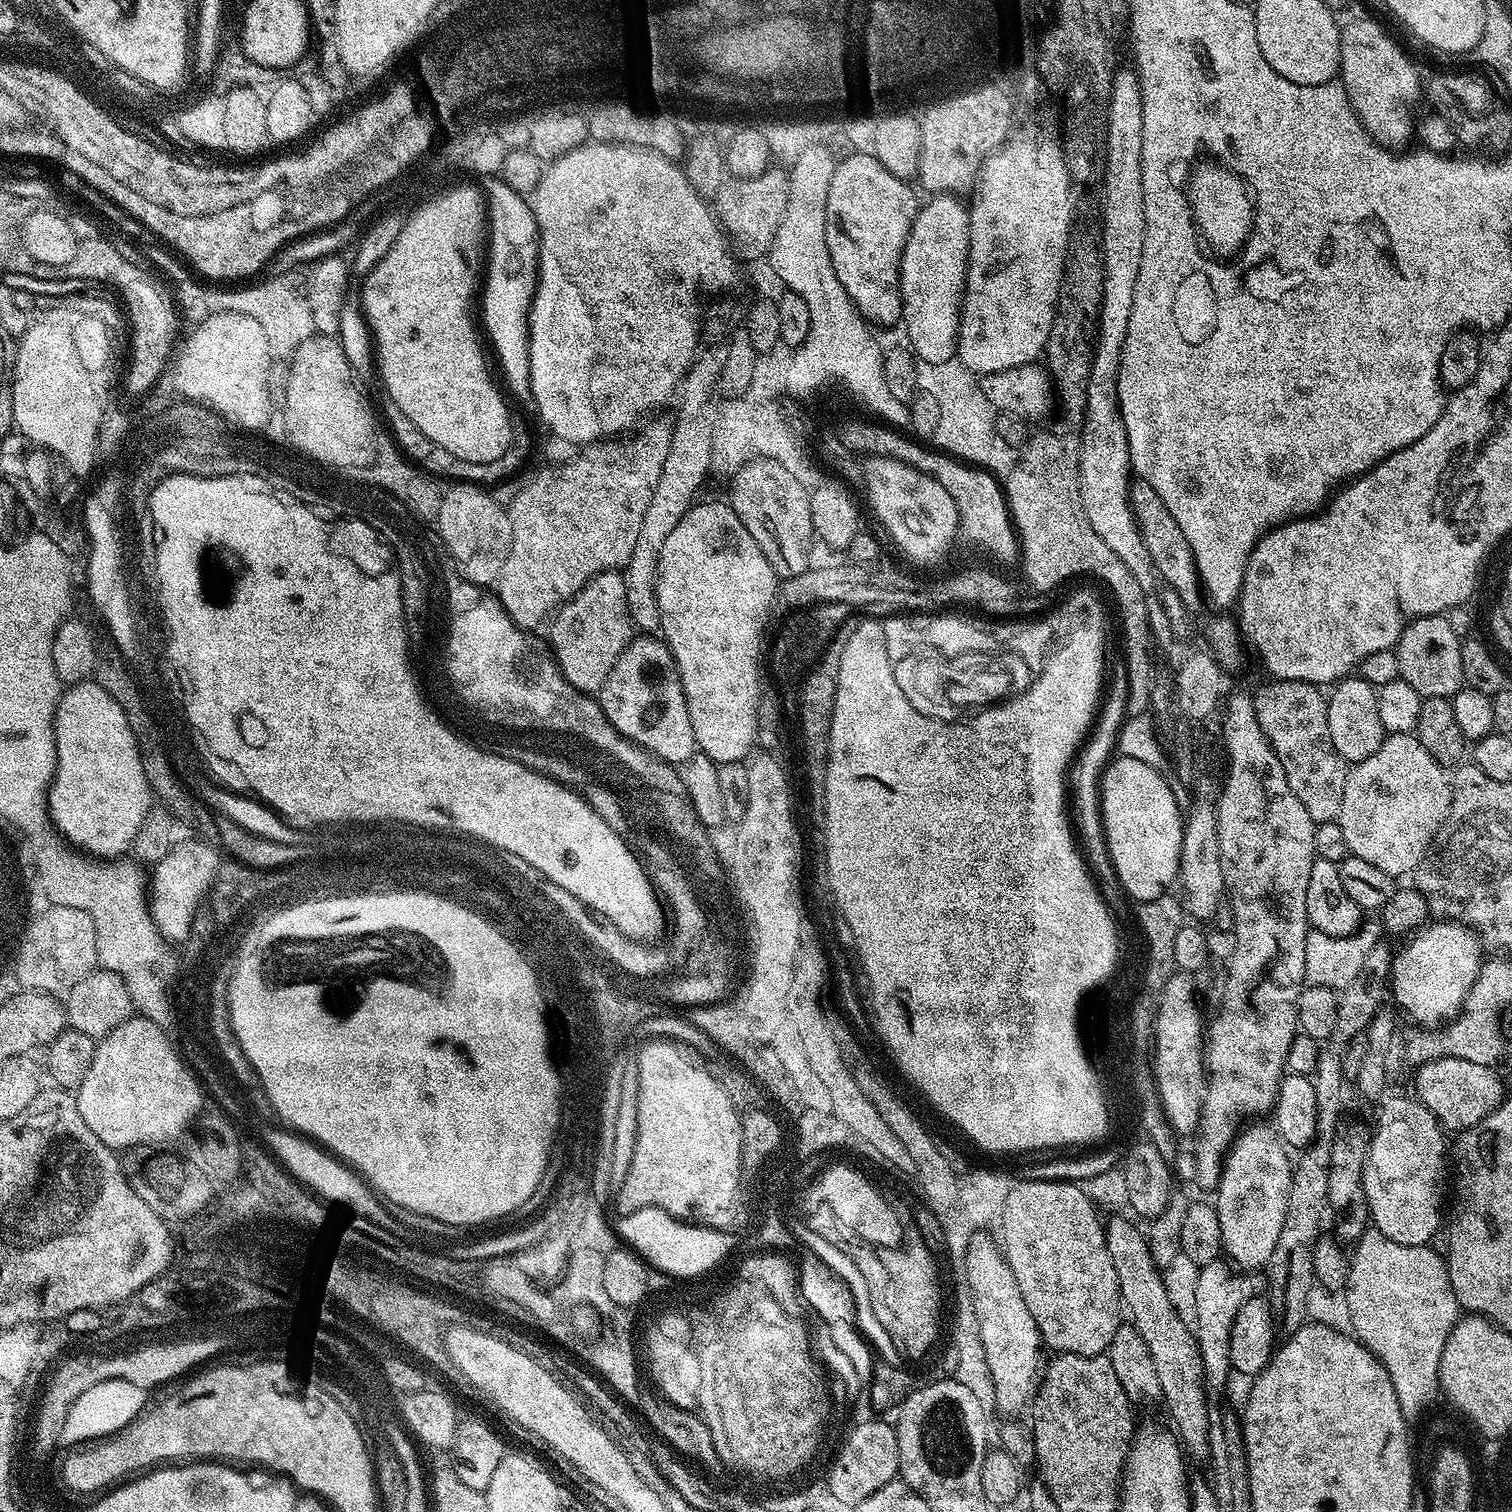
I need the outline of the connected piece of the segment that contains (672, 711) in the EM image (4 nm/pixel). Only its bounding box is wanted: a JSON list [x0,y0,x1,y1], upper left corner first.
[598,634,698,766]

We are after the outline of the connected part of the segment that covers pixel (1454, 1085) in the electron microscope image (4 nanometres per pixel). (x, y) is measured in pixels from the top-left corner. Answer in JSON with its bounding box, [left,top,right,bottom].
[1414,1056,1506,1133]

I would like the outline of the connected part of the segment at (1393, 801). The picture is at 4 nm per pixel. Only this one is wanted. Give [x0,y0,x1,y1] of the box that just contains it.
[1338,732,1452,878]

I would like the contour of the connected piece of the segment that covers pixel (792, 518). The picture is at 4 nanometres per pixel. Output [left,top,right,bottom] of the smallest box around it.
[730,459,814,577]

